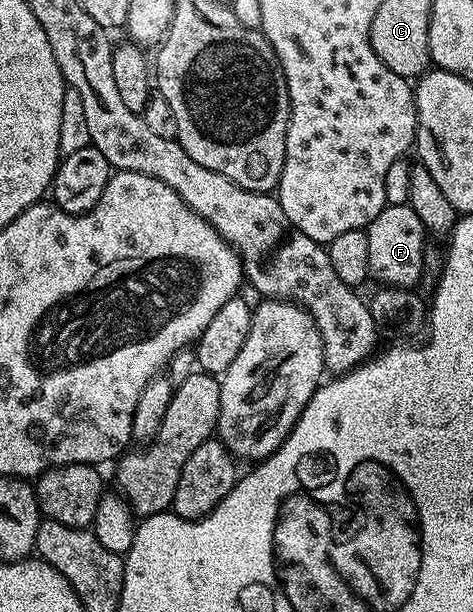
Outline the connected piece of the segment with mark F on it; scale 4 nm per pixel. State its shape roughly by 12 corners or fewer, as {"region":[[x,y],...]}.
{"region":[[408,203],[386,204],[367,226],[369,272],[413,287],[427,231]]}

